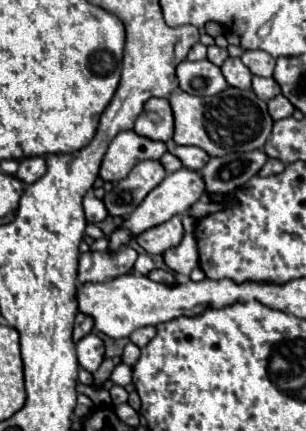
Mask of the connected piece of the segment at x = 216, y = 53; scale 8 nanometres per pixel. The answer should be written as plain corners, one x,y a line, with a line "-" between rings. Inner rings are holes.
211,45
209,47
209,55
207,55
207,59
211,61
211,63
215,63
215,65
223,65
223,61
229,57
229,53
227,53
227,49
221,49
221,47
217,47
217,45

